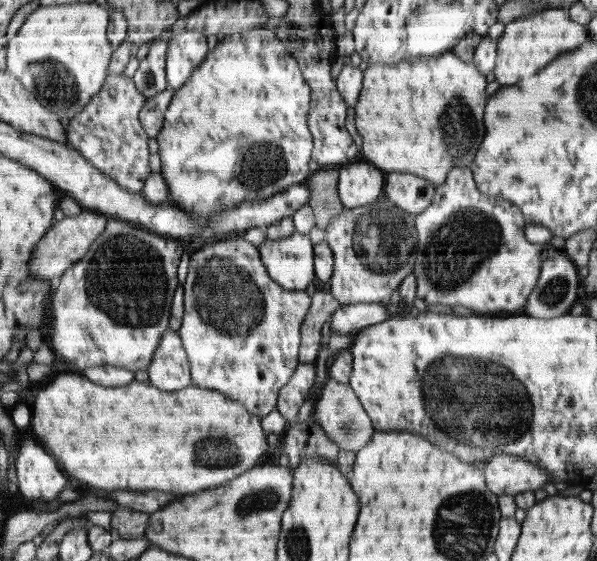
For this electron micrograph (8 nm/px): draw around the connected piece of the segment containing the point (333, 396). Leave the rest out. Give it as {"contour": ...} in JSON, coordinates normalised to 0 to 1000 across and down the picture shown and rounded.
{"contour":[[[548,656],[548,674],[536,693],[533,718],[528,720],[524,734],[541,770],[548,770],[549,781],[570,800],[596,806],[615,795],[626,781],[630,759],[623,756],[620,738],[596,706],[595,693],[586,692],[585,683],[576,684],[554,674],[551,656]]]}

